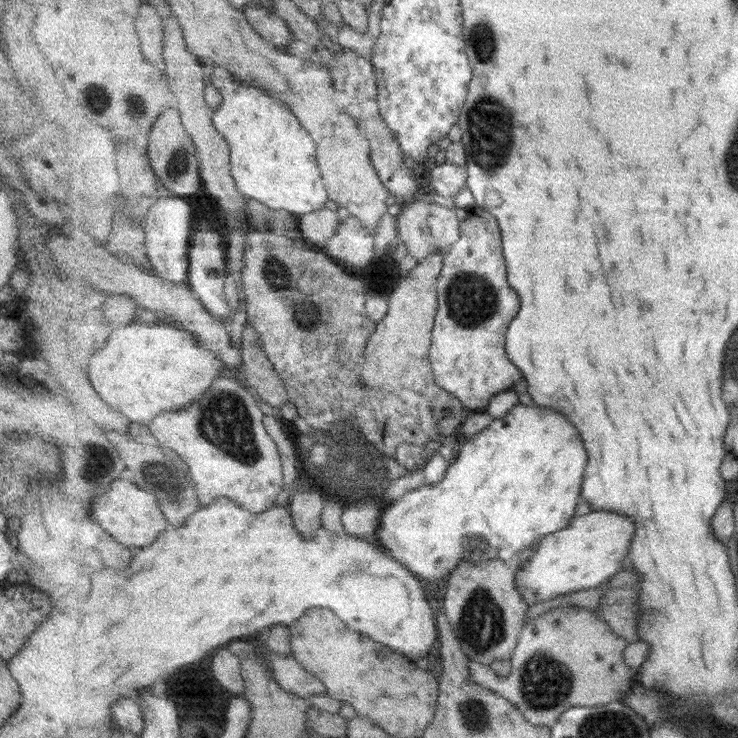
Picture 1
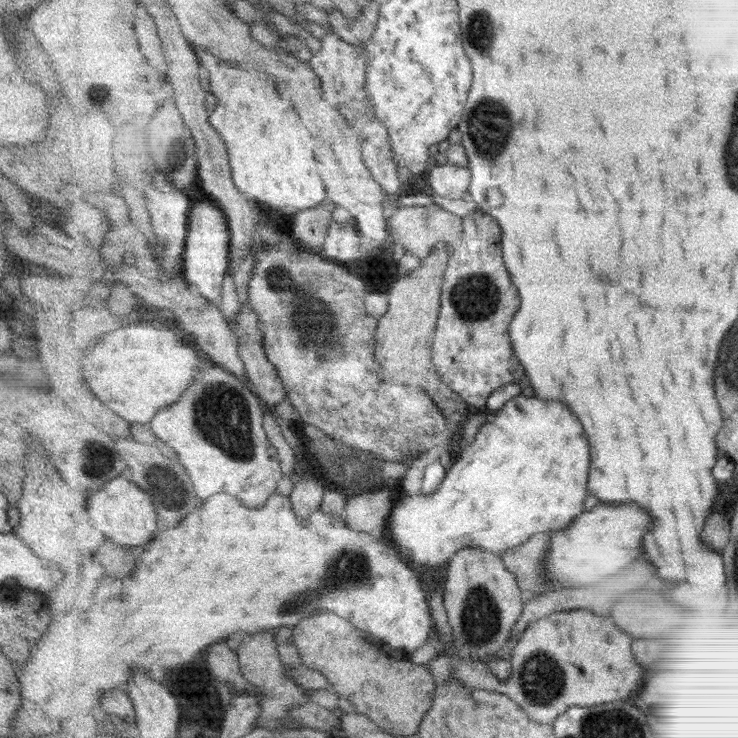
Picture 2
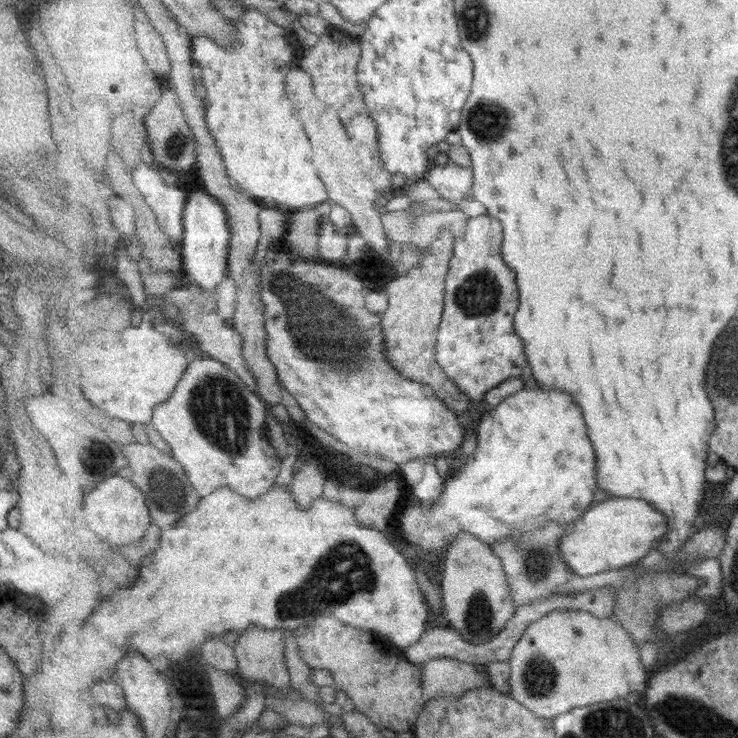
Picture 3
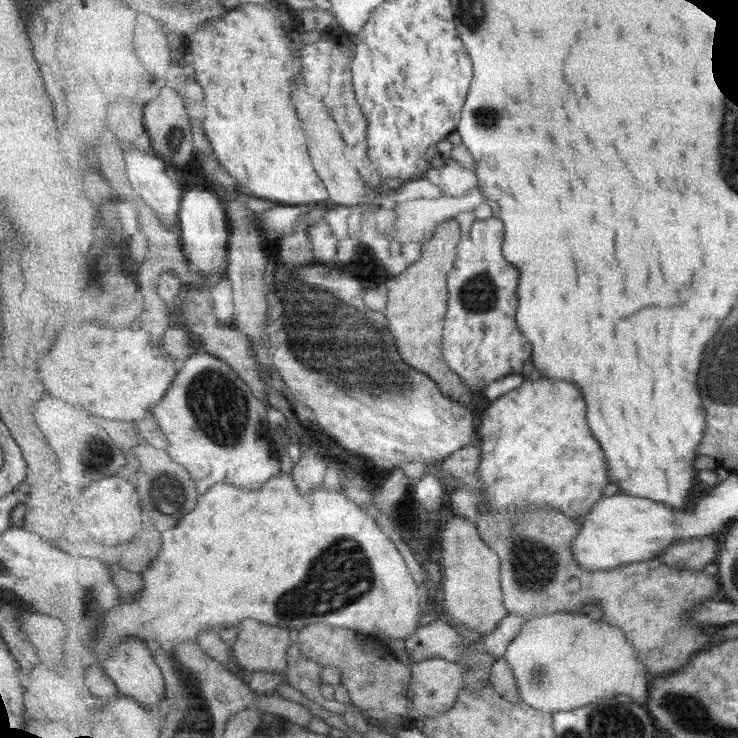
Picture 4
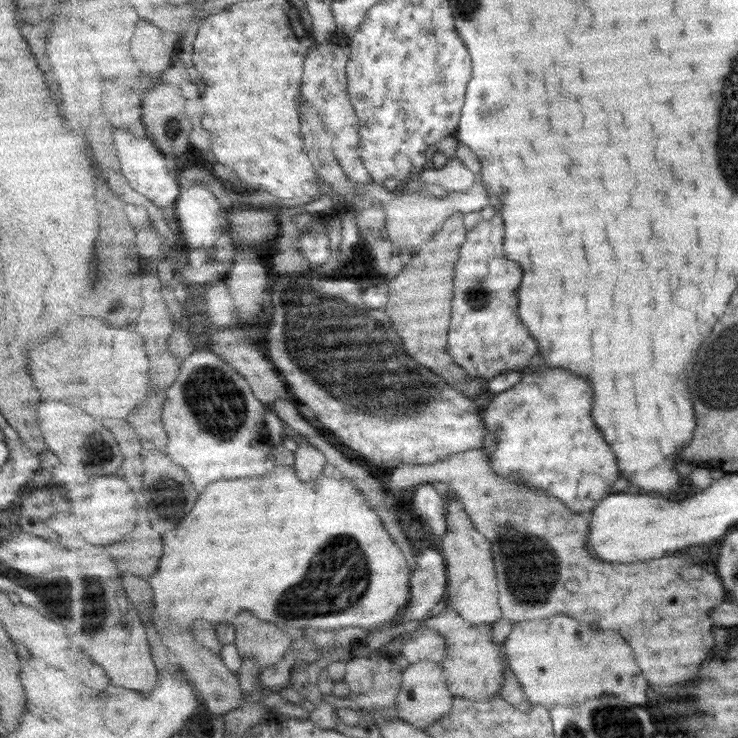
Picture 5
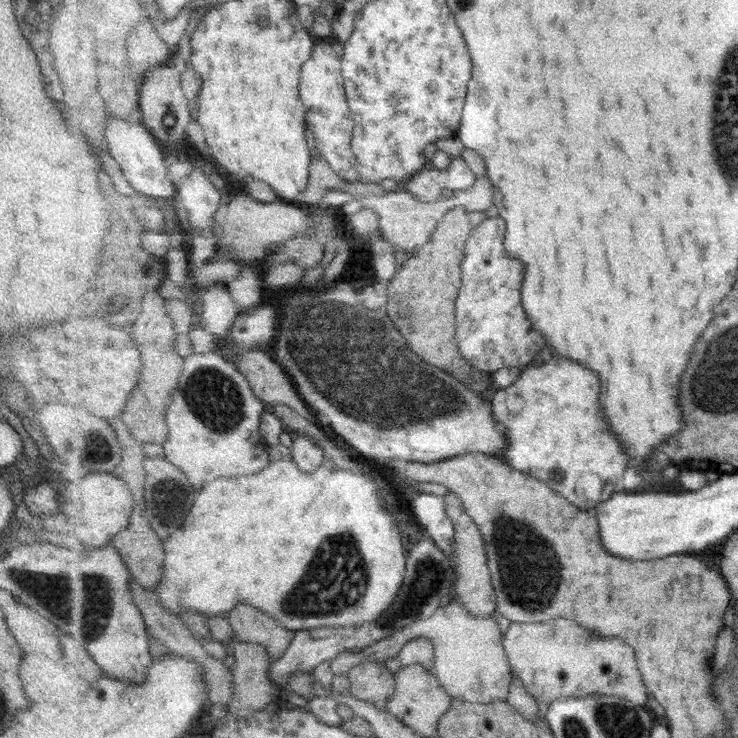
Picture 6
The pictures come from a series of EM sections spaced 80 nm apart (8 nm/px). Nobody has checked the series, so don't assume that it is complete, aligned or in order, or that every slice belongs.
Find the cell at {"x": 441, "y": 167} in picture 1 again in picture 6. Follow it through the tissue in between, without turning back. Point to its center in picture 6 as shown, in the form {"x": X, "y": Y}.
{"x": 426, "y": 186}

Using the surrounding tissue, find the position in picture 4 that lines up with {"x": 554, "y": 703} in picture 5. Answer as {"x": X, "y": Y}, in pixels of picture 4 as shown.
{"x": 554, "y": 703}

